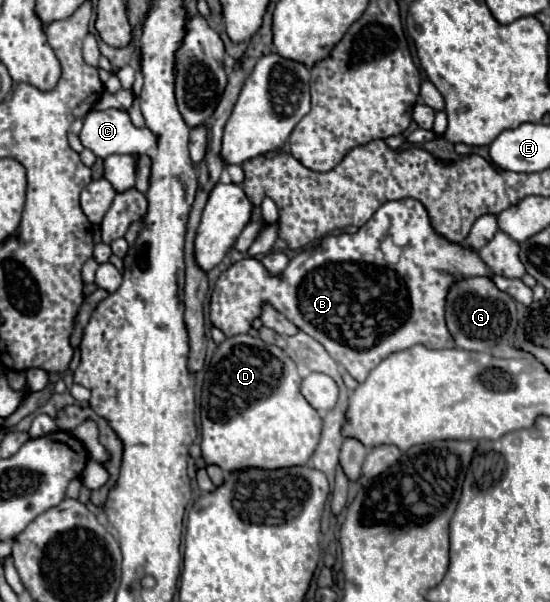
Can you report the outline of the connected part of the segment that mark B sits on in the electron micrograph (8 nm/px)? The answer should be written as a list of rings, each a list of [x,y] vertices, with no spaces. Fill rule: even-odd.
[[[399,199],[383,203],[357,233],[327,235],[319,245],[299,251],[281,275],[269,273],[255,257],[233,263],[219,275],[213,287],[209,319],[225,337],[233,337],[249,333],[253,321],[261,317],[263,307],[271,305],[319,341],[355,381],[363,383],[369,371],[395,351],[417,343],[427,349],[455,347],[445,325],[445,301],[451,285],[461,277],[489,277],[499,291],[511,295],[515,301],[523,305],[531,305],[533,301],[531,289],[521,279],[489,273],[477,251],[441,237],[433,229],[421,201]],[[387,235],[393,237],[395,245],[403,247],[399,263],[391,263],[391,269],[381,251],[381,241]]]

